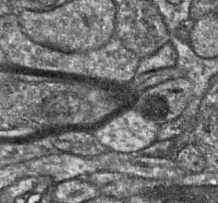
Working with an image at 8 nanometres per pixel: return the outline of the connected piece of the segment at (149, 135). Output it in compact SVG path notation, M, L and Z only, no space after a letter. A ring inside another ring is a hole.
M137 110L118 112L86 129L109 151L138 152L157 141L160 125Z

